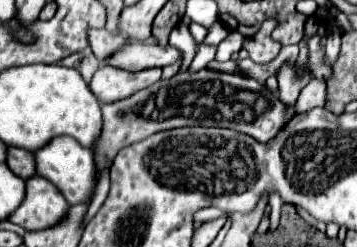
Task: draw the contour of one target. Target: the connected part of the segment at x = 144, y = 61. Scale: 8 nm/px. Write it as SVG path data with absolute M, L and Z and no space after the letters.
M125 44L121 50L117 50L109 64L125 68L125 70L145 70L153 66L167 66L183 60L183 54L175 46L145 46L145 44Z

